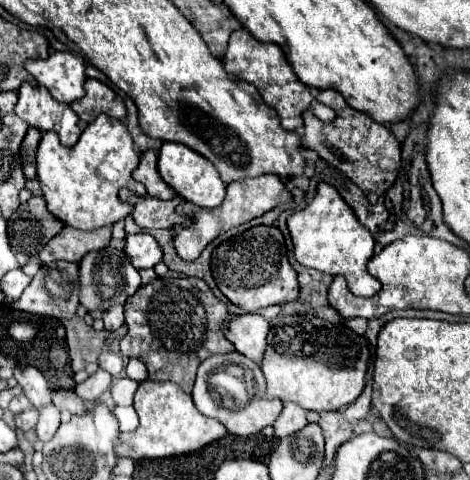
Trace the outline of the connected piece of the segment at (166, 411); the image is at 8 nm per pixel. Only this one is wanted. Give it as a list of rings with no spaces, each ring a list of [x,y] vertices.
[[[143,380],[135,392],[135,410],[139,414],[139,428],[131,434],[121,434],[117,440],[117,454],[131,460],[159,460],[195,452],[213,440],[227,434],[227,428],[213,418],[201,416],[189,394],[173,382]]]

